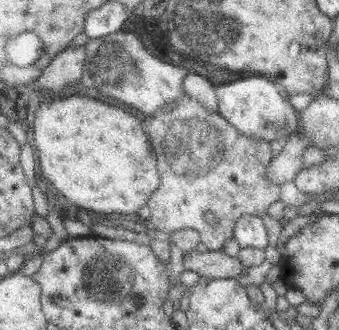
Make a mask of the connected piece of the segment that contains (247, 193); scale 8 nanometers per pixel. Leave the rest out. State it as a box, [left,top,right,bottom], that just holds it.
[134,93,279,251]

